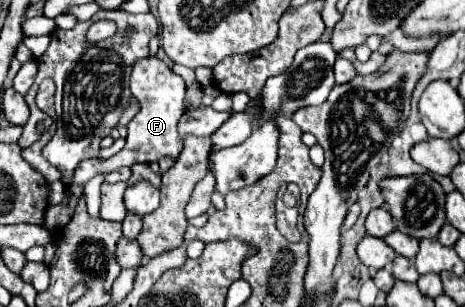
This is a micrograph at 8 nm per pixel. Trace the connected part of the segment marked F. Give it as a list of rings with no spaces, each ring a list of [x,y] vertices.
[[[147,57],[147,59],[137,61],[137,65],[133,67],[131,93],[139,99],[141,111],[127,125],[129,135],[127,135],[125,147],[107,161],[99,161],[99,159],[83,161],[75,169],[73,183],[85,185],[97,173],[109,173],[113,169],[131,167],[135,163],[153,163],[153,161],[159,161],[163,157],[171,157],[175,161],[181,155],[183,143],[181,143],[181,137],[177,133],[177,123],[179,123],[179,119],[185,111],[185,105],[183,105],[183,101],[185,101],[185,81],[179,75],[175,75],[161,59]]]

